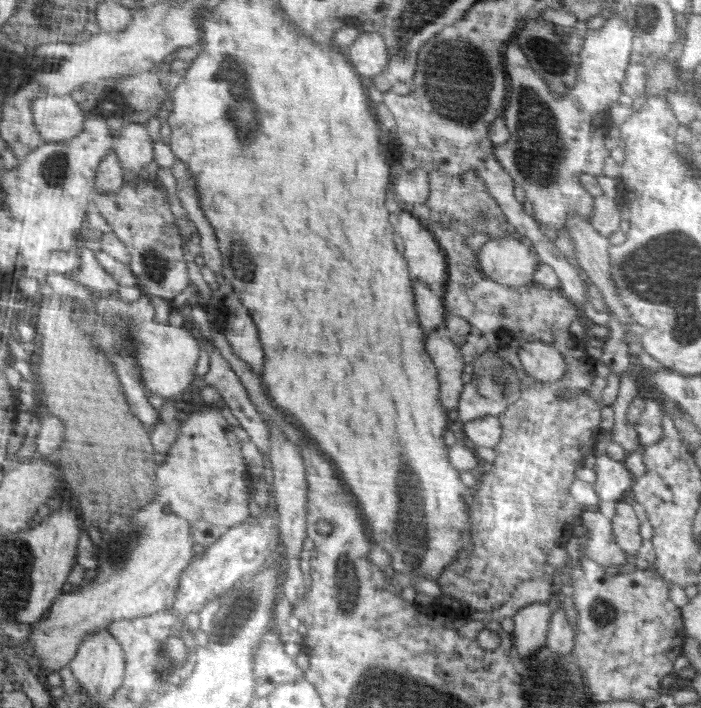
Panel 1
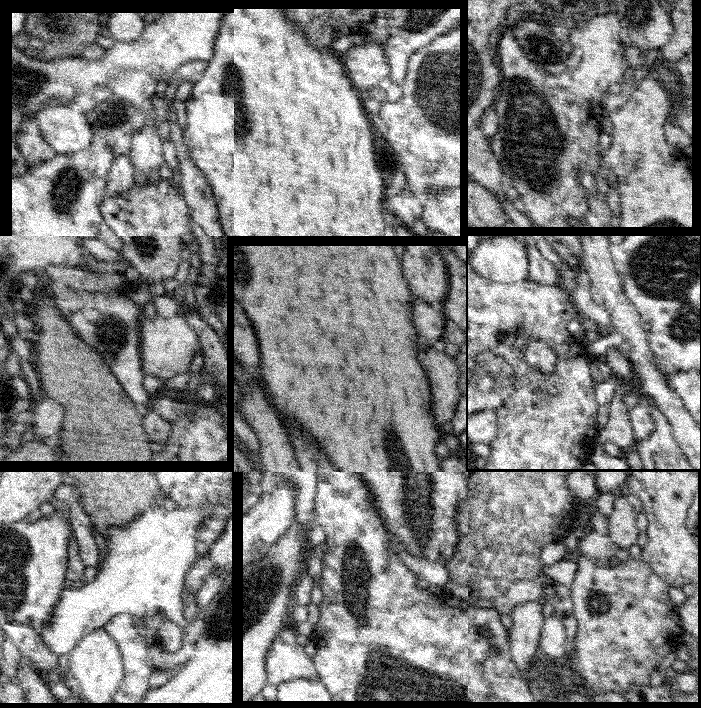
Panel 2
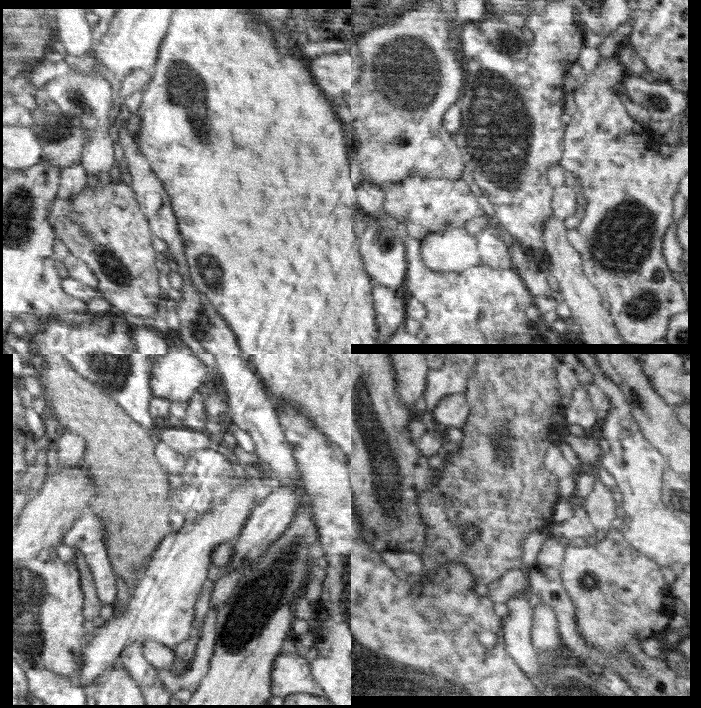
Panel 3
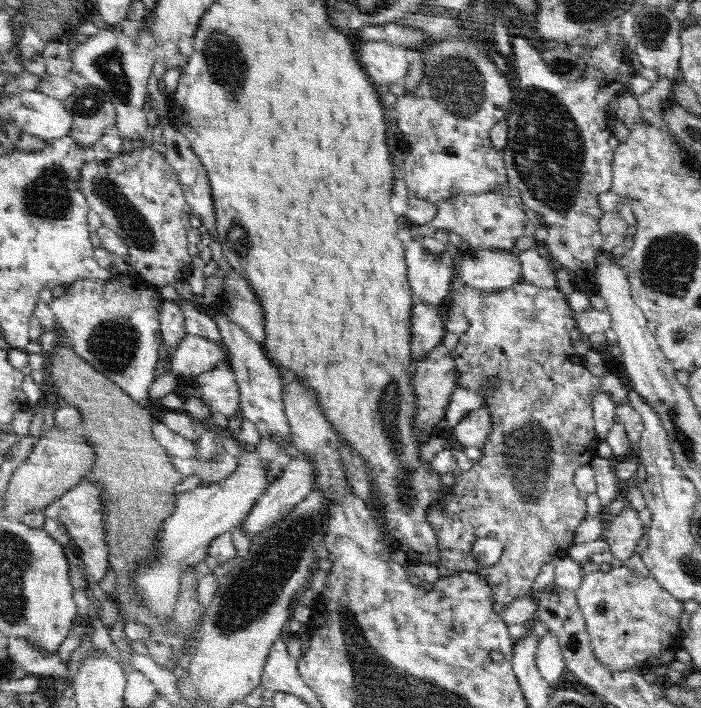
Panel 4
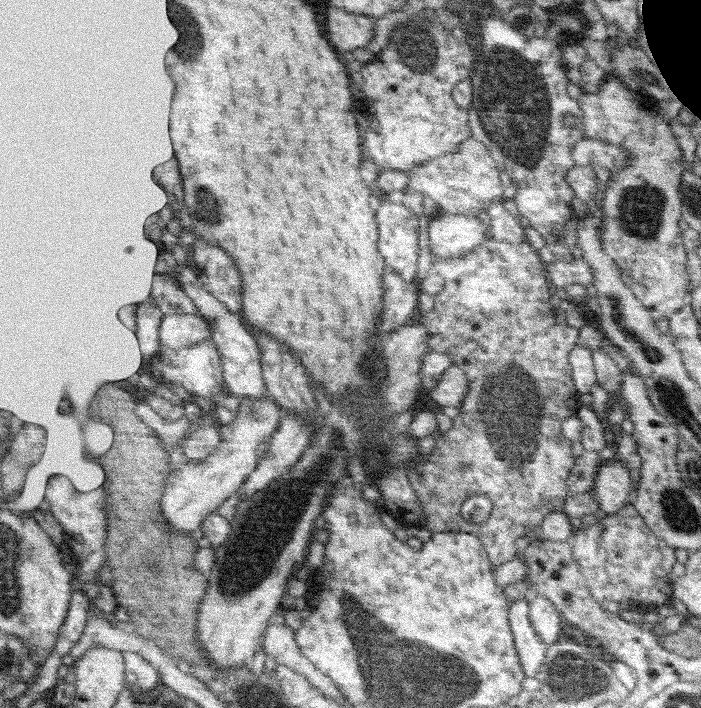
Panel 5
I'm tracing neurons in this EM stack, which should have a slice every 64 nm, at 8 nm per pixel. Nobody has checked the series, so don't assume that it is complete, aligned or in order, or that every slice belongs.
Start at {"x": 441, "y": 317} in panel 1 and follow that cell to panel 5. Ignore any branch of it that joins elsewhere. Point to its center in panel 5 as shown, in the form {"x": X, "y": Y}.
{"x": 402, "y": 298}

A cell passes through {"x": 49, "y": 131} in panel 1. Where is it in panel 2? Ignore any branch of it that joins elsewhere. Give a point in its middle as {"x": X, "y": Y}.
{"x": 68, "y": 130}

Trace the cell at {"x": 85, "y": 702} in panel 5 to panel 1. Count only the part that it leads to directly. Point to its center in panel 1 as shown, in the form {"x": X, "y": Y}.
{"x": 101, "y": 666}

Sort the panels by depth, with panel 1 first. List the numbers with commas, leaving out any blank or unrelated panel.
1, 2, 3, 4, 5

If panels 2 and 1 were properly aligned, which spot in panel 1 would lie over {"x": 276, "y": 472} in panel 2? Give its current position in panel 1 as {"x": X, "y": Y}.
{"x": 267, "y": 479}

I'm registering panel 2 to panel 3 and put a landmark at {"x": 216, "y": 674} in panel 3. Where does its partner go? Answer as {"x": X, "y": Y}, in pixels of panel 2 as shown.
{"x": 202, "y": 656}

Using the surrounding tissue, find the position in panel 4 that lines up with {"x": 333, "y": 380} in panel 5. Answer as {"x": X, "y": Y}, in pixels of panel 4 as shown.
{"x": 352, "y": 412}

